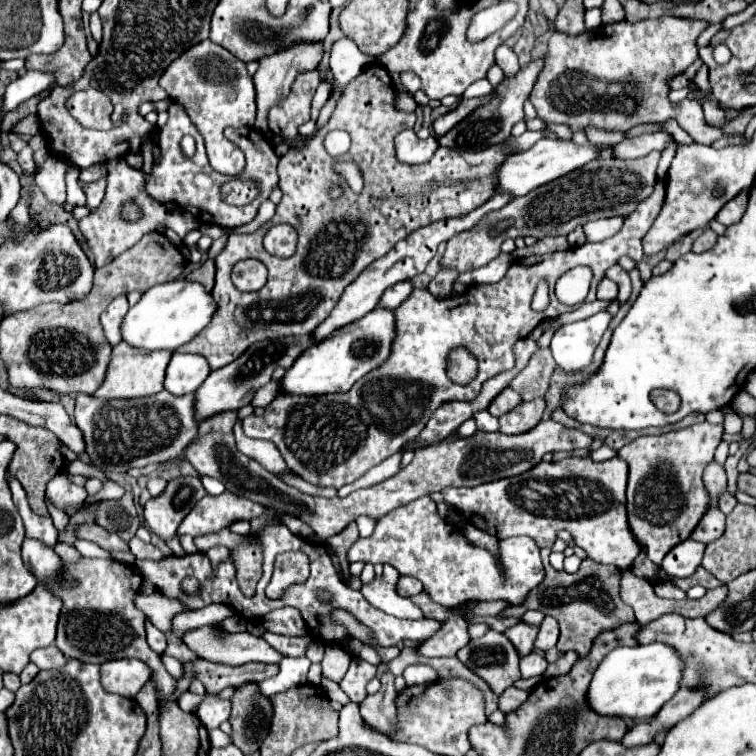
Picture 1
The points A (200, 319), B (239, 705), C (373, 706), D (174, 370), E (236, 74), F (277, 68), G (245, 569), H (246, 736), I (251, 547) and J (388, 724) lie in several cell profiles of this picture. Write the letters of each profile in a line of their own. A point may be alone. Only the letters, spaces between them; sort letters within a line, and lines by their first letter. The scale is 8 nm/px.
A
B H
C J
D
E
F
G I

